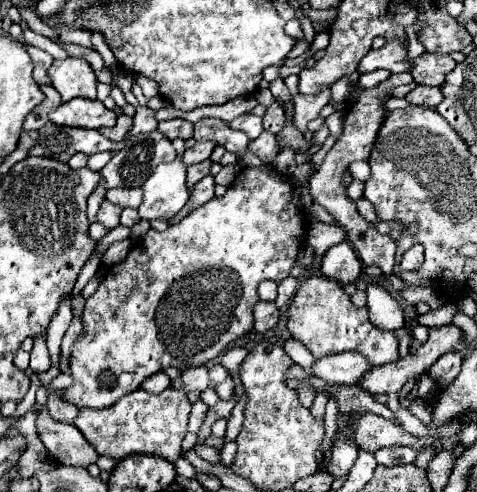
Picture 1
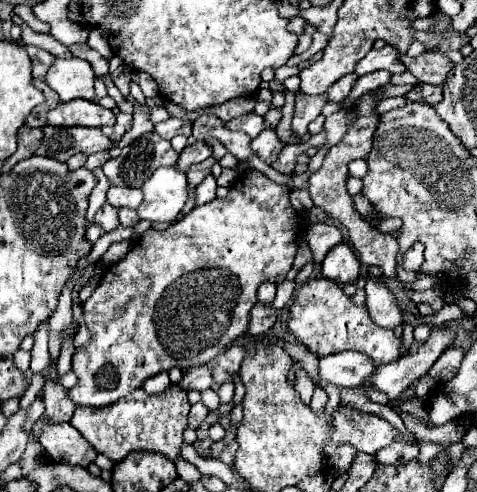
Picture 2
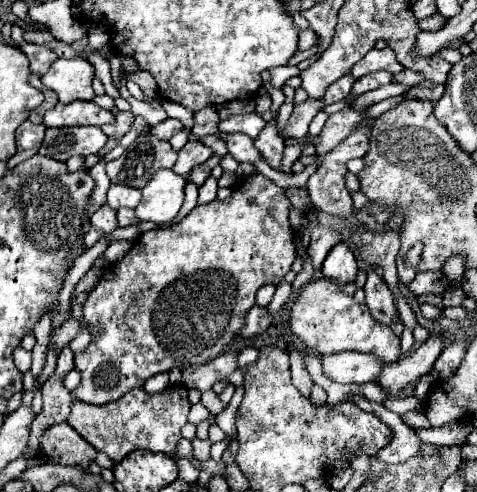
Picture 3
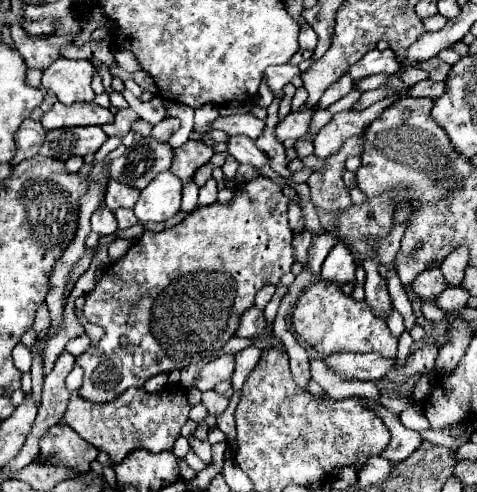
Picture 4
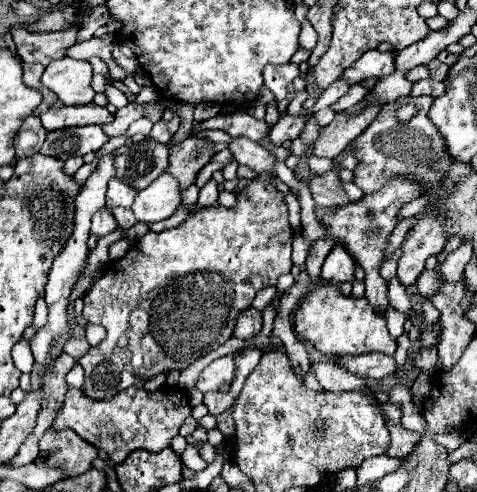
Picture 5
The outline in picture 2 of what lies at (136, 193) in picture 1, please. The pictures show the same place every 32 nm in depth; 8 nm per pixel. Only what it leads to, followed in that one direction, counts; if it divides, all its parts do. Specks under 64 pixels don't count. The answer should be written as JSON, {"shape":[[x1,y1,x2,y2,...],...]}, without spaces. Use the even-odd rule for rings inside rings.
{"shape":[[114,186,108,190,108,202,112,206,126,206,126,208,138,208,140,206,140,200,142,200,142,192,140,188,120,188,120,186]]}

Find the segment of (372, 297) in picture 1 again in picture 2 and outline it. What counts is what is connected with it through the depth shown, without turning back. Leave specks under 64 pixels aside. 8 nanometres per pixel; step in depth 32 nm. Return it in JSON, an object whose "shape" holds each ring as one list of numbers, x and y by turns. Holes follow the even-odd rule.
{"shape":[[370,278,366,282,365,293,365,305,374,324,390,330,402,326,402,308,384,284,380,284,376,278]]}

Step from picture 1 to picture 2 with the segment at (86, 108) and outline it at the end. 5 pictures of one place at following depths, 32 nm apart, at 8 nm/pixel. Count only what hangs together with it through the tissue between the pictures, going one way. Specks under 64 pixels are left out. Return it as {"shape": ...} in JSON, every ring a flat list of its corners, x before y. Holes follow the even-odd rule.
{"shape":[[70,100,66,104,58,104,58,108,48,112,48,122,52,126,102,128,112,126,114,120,116,114,112,110,106,110,92,100]]}

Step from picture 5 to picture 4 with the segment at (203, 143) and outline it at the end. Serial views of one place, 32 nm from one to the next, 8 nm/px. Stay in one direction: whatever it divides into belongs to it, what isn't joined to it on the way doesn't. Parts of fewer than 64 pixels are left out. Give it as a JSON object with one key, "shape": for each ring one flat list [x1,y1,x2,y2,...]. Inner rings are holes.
{"shape":[[188,140,182,148,174,150,174,154,176,154,176,158,174,158,174,164,170,170,176,176,180,176,180,180,184,184,188,184,192,180,192,174,196,172,196,168,200,168,214,156,214,150,210,146,206,146,202,140]]}

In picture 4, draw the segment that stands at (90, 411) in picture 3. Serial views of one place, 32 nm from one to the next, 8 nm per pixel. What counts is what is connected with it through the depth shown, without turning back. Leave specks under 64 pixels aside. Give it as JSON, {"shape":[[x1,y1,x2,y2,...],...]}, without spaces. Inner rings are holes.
{"shape":[[166,386,156,394,150,394,144,388,130,388,116,400,104,404,90,404,88,400,80,398,78,392,72,392,68,412,64,414,60,424,68,424,70,428,74,428,86,442,106,452,110,460,118,464,126,454,138,448,150,452,172,450,176,438,180,436,180,428,188,420,188,412,190,404,182,386]]}

